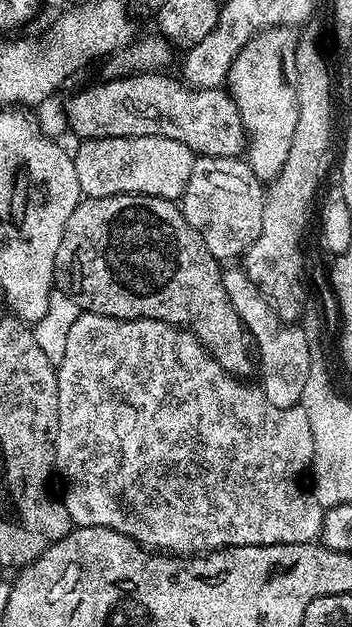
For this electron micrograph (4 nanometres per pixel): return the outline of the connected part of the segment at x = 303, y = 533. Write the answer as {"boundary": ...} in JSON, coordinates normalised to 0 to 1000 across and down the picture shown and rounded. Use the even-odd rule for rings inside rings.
{"boundary":[[[267,499],[267,678],[256,681],[227,681],[227,687],[239,687],[239,697],[250,697],[250,703],[239,700],[233,707],[222,710],[250,710],[239,716],[199,716],[199,633],[188,630],[182,620],[165,620],[165,686],[159,687],[159,713],[153,715],[153,740],[159,743],[162,756],[173,761],[193,758],[193,774],[170,774],[170,797],[182,802],[182,809],[193,815],[202,833],[213,839],[236,837],[239,841],[307,841],[318,847],[341,847],[352,853],[364,853],[386,866],[398,866],[406,872],[429,879],[457,879],[474,885],[503,885],[511,888],[537,888],[543,885],[571,885],[580,882],[597,882],[608,876],[645,876],[662,869],[827,869],[830,866],[875,866],[878,863],[901,864],[915,848],[915,826],[918,826],[918,807],[906,805],[892,797],[889,785],[875,783],[858,775],[858,753],[878,750],[892,740],[892,702],[886,700],[886,668],[875,668],[875,656],[864,656],[855,646],[832,646],[830,649],[781,649],[778,644],[761,643],[761,630],[750,630],[741,612],[722,611],[707,614],[707,606],[668,601],[662,595],[636,592],[636,585],[625,585],[625,579],[614,579],[614,573],[591,558],[540,533],[531,525],[506,525],[497,518],[480,518],[463,512],[446,512],[443,509],[420,509],[418,506],[401,506],[384,512],[344,512],[327,506],[298,506],[295,502],[273,502]],[[295,633],[307,640],[318,640],[318,633],[330,633],[324,640],[341,646],[347,652],[347,671],[313,671],[313,678],[324,675],[324,684],[307,684],[301,691],[284,691],[284,678],[273,678],[273,659],[284,659],[284,646],[295,646]]]}

